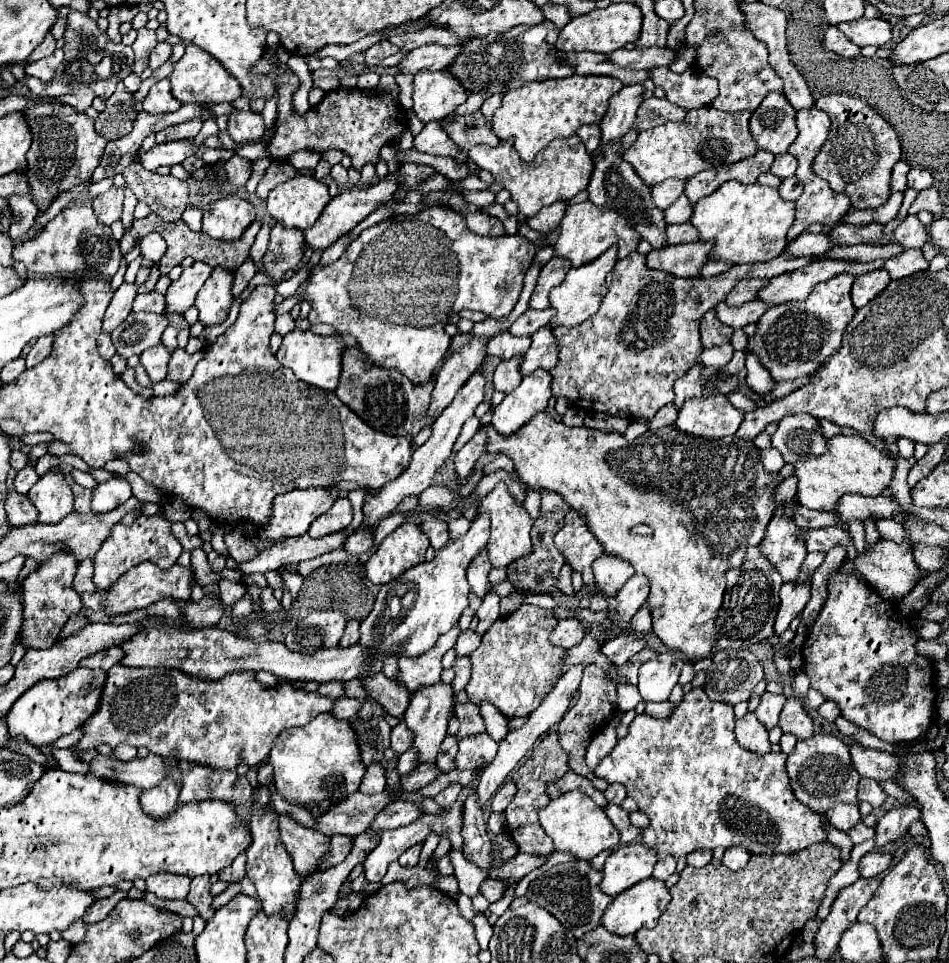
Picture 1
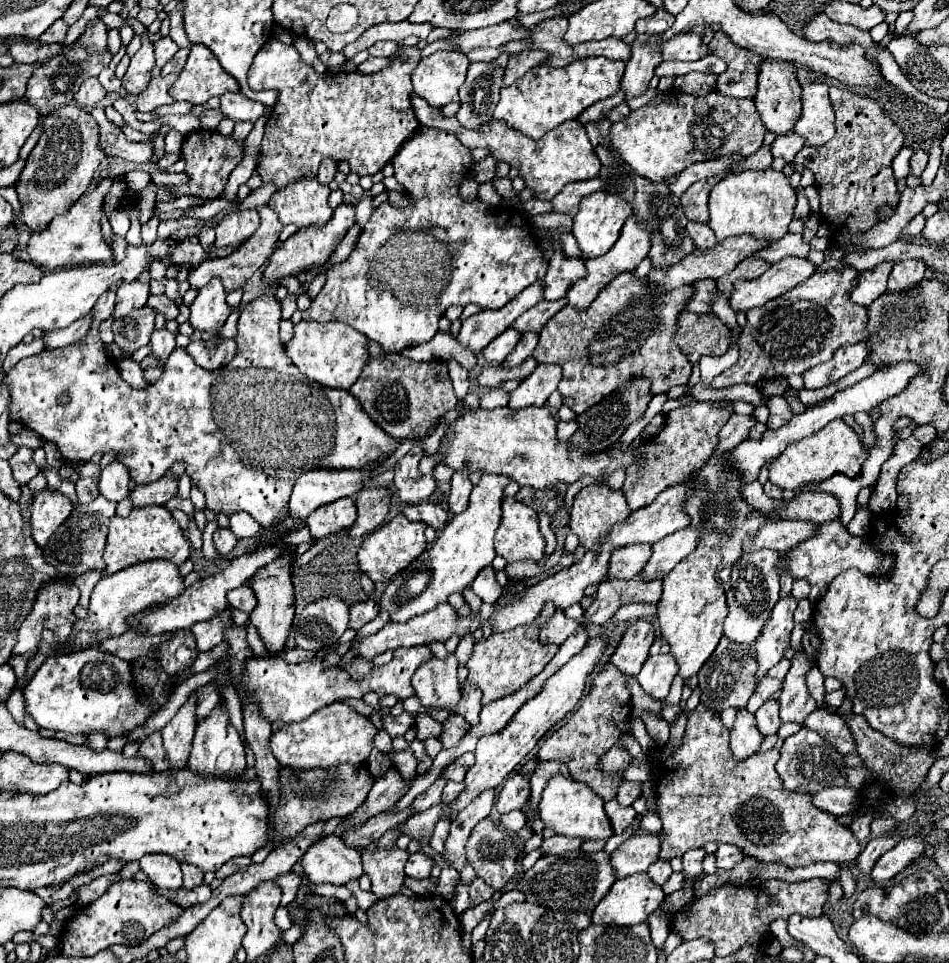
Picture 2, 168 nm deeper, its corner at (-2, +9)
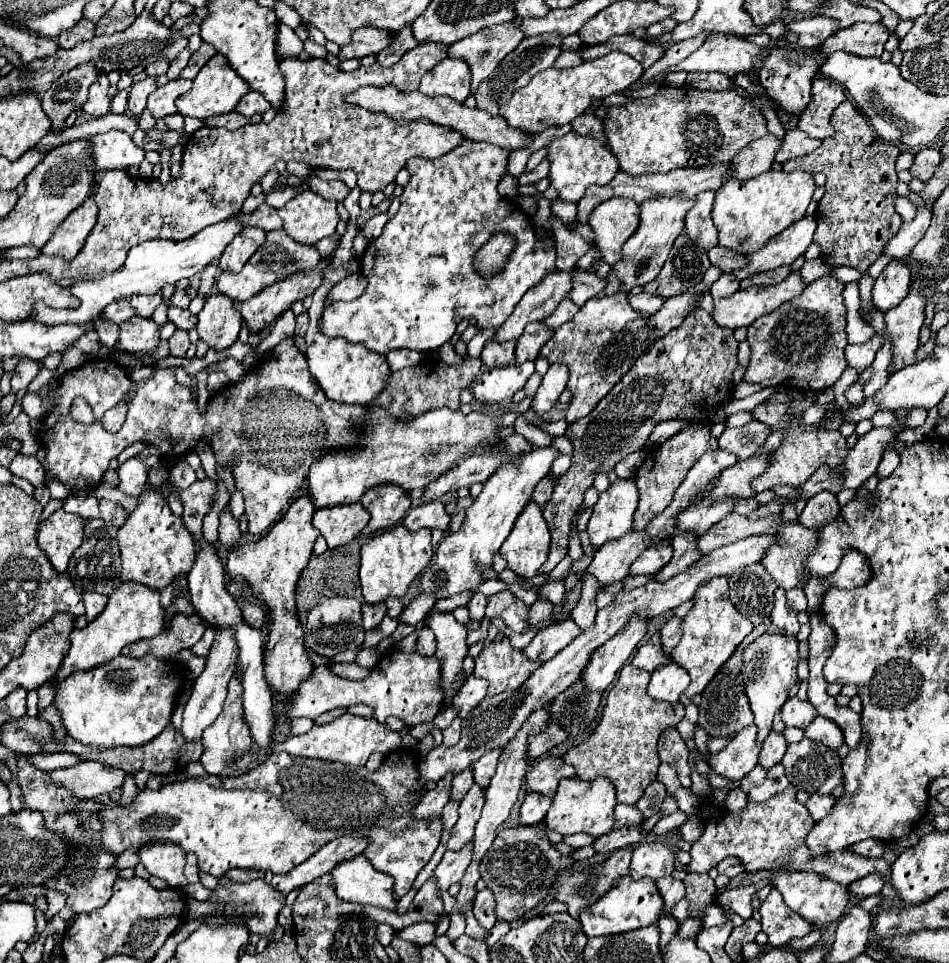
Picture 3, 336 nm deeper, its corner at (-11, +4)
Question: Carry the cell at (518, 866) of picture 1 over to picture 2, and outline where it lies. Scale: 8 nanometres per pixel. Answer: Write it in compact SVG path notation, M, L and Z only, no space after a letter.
M555 835L551 839L545 839L541 849L545 855L563 855L567 851L577 851L585 841L577 837L565 837L565 835Z

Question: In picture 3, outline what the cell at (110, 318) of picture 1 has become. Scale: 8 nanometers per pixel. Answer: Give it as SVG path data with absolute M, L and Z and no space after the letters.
M162 292L158 294L152 294L152 296L146 296L146 294L134 294L134 298L130 298L130 304L134 306L136 314L138 316L144 316L144 318L150 318L156 310L158 304L162 304Z

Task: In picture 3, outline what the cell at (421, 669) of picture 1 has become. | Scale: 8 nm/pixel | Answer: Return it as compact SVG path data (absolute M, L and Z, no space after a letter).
M394 646L386 650L386 654L370 672L372 674L366 680L352 682L348 678L334 674L330 670L330 664L316 666L310 672L310 678L302 682L300 690L296 690L288 702L280 702L284 706L284 716L288 720L294 720L294 718L316 720L320 714L338 706L366 704L376 710L378 722L384 722L388 716L396 716L404 720L408 726L434 720L434 716L438 714L442 706L442 690L438 688L440 668L434 656L420 656L418 652L406 654Z

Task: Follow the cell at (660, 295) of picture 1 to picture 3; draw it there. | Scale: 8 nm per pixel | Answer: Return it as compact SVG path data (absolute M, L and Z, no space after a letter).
M618 292L602 298L588 300L572 320L554 330L552 338L542 346L540 356L550 364L562 362L570 370L566 390L570 390L570 402L566 408L566 422L572 424L588 416L596 404L620 382L630 370L632 362L638 360L654 338L654 328L648 326L650 316L640 316L630 304L628 294Z

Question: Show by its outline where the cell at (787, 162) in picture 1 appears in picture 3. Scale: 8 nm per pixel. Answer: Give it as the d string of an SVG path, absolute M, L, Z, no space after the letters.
M792 128L786 132L784 140L782 140L782 146L776 154L776 162L778 164L784 164L786 160L790 158L796 158L796 156L806 156L810 152L814 152L818 146L822 144L822 140L812 140L808 134L804 134L802 130L798 128Z

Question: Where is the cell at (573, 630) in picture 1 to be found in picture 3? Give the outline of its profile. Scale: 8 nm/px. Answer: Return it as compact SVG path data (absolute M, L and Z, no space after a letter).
M572 618L550 624L548 628L538 630L534 640L524 648L524 654L532 660L546 662L554 658L562 648L566 648L578 634L580 634L580 628L574 624Z

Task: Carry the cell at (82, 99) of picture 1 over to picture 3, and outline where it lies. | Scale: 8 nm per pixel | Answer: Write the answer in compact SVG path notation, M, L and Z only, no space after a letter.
M102 74L102 76L94 82L94 86L90 86L88 100L86 100L86 104L84 104L82 110L84 110L86 114L94 116L94 118L108 114L108 112L110 112L110 96L108 96L108 88L110 88L108 78L106 78L106 74Z

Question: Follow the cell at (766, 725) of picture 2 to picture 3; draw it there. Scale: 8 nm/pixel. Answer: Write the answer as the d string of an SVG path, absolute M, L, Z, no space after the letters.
M772 730L766 738L766 742L762 744L762 752L760 752L760 758L758 762L764 766L764 768L770 768L774 766L776 762L782 760L784 752L786 752L786 740L784 740L784 734L782 732L776 732Z

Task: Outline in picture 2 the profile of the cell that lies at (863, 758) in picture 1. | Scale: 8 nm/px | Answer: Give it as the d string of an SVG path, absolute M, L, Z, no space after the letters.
M815 709L803 723L803 727L817 731L825 741L829 741L841 755L855 753L853 749L853 737L849 733L849 727L845 721L841 721L839 715L829 713L825 709Z

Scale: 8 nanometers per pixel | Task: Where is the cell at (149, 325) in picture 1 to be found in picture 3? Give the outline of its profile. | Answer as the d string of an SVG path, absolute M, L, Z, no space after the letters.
M134 316L120 324L120 348L124 352L152 354L160 344L160 328L152 318Z

